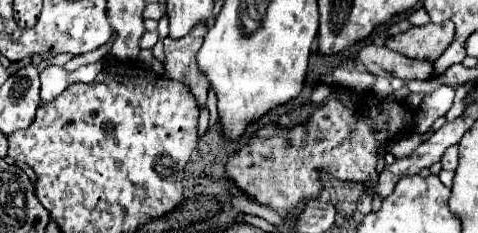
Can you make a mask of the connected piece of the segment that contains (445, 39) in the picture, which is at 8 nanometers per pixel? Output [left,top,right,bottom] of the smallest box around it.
[385,21,455,61]

